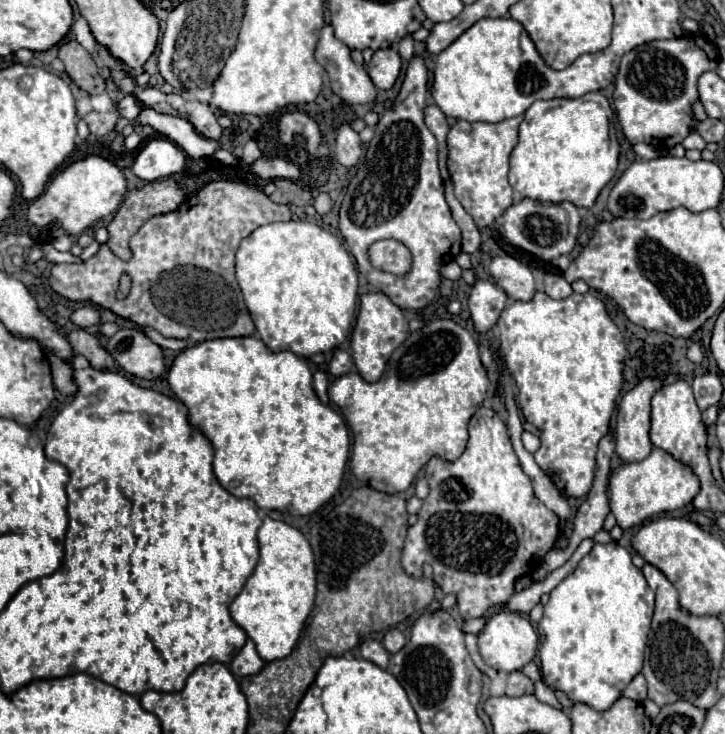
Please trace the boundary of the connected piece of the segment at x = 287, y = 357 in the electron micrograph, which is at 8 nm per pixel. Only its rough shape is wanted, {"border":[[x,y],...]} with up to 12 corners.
{"border":[[255,336],[183,350],[169,386],[213,472],[263,510],[339,492],[343,416]]}

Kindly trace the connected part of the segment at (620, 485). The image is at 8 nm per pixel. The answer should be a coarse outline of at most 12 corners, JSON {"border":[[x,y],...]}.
{"border":[[659,448],[609,476],[623,530],[687,506],[697,476]]}

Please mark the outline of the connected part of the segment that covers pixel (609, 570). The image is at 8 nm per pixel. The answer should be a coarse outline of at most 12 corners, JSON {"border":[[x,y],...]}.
{"border":[[595,544],[537,626],[543,682],[605,712],[641,672],[655,594]]}

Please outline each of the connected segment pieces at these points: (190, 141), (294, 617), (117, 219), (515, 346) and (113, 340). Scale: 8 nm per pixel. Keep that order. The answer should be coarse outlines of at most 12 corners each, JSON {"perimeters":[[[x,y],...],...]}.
{"perimeters":[[[143,108],[137,118],[191,158],[213,156],[217,142],[183,118]],[[265,518],[259,564],[229,606],[265,662],[291,654],[315,600],[315,560]],[[173,178],[131,190],[115,212],[107,246],[129,260],[131,236],[183,204]],[[535,292],[499,352],[535,462],[587,496],[623,386],[621,330],[593,294]],[[119,330],[105,348],[127,374],[153,380],[167,370],[161,346]]]}

